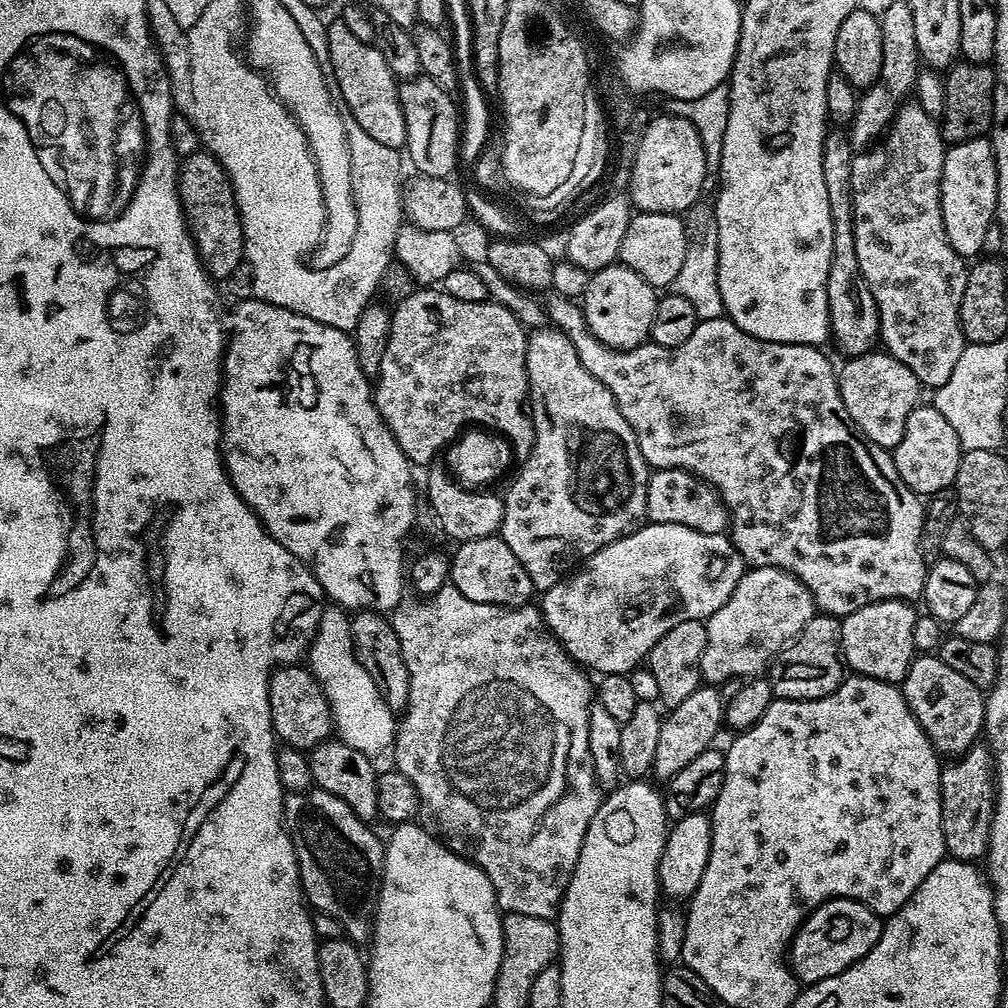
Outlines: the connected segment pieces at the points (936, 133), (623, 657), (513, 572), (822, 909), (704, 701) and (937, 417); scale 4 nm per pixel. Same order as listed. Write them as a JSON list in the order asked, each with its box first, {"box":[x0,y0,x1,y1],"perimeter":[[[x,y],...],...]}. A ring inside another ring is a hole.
[{"box":[852,102,969,390],"perimeter":[[[904,102],[896,111],[886,131],[879,142],[857,151],[852,158],[852,213],[854,214],[854,250],[858,250],[858,266],[862,270],[862,278],[866,278],[866,286],[870,286],[870,294],[874,294],[874,302],[878,306],[880,315],[879,343],[888,351],[891,356],[898,358],[919,378],[921,385],[925,389],[935,390],[942,387],[946,382],[950,382],[950,374],[954,371],[954,366],[958,363],[958,358],[962,358],[962,350],[965,346],[965,338],[960,325],[960,303],[962,294],[966,290],[968,281],[969,265],[965,257],[957,254],[950,246],[946,238],[946,226],[942,222],[942,202],[940,201],[940,179],[942,178],[942,166],[944,165],[944,154],[946,151],[946,141],[944,135],[940,133],[940,124],[937,117],[926,114],[922,106],[917,102]]]},{"box":[542,522,745,674],"perimeter":[[[648,522],[641,526],[638,531],[610,542],[610,546],[602,546],[602,550],[598,550],[588,560],[583,561],[567,579],[562,579],[554,586],[546,589],[543,593],[544,604],[542,603],[544,622],[548,625],[549,630],[554,633],[556,639],[563,643],[564,649],[568,651],[569,656],[579,661],[585,669],[591,670],[593,673],[595,673],[594,671],[600,672],[599,674],[610,672],[628,674],[647,657],[653,646],[667,632],[674,630],[674,626],[678,626],[678,622],[686,622],[687,620],[707,621],[708,617],[714,614],[714,610],[721,608],[731,598],[738,586],[738,582],[744,577],[745,571],[744,559],[727,535],[702,534],[690,526],[682,526],[681,524],[653,524]]]},{"box":[450,536,534,608],"perimeter":[[[499,536],[474,538],[463,541],[456,553],[450,556],[450,583],[466,594],[470,602],[486,602],[503,608],[523,608],[534,595],[532,579],[526,574],[526,566],[514,558],[514,550],[506,546]]]},{"box":[790,898,882,985],"perimeter":[[[837,898],[815,908],[792,937],[790,967],[801,985],[816,984],[858,962],[878,942],[882,920],[857,900]]]},{"box":[652,686,726,782],"perimeter":[[[701,686],[690,694],[690,698],[676,704],[671,711],[662,719],[662,734],[658,734],[658,750],[654,754],[654,766],[652,772],[655,779],[660,782],[667,782],[682,770],[682,766],[687,766],[689,762],[694,762],[698,754],[702,754],[706,749],[713,747],[716,735],[720,732],[720,724],[726,720],[726,696],[719,687]]]},{"box":[891,403,962,498],"perimeter":[[[921,403],[910,418],[906,418],[906,434],[902,434],[902,442],[891,449],[891,454],[894,466],[908,489],[921,498],[931,498],[938,490],[955,485],[962,449],[958,434],[954,434],[954,426],[950,426],[950,422],[946,422],[931,403]]]}]

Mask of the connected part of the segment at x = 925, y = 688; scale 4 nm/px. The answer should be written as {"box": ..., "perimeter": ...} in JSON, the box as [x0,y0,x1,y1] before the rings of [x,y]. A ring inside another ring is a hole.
{"box":[902,655,985,757],"perimeter":[[[917,655],[903,680],[902,691],[916,721],[941,757],[961,756],[981,739],[984,732],[985,693],[970,682],[966,674],[958,674],[958,670],[946,666],[939,655]]]}

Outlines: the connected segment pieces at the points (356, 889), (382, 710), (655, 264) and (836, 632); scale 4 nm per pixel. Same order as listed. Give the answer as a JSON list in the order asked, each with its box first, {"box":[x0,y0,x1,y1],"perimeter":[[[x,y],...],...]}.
[{"box":[284,790,385,946],"perimeter":[[[319,790],[293,792],[284,798],[284,825],[292,835],[296,861],[300,867],[300,886],[307,903],[316,912],[330,914],[344,928],[344,934],[357,946],[364,946],[372,939],[376,918],[376,900],[380,896],[380,883],[384,877],[385,845],[371,832],[369,825],[360,820],[342,798]]]},{"box":[306,606,398,758],"perimeter":[[[339,606],[325,607],[320,629],[316,632],[306,660],[330,702],[339,739],[371,758],[378,758],[387,748],[389,751],[396,738],[398,720],[366,666],[358,662],[356,647],[352,642],[352,622],[345,609]]]},{"box":[619,211,690,289],"perimeter":[[[637,211],[630,226],[626,226],[626,234],[622,234],[619,263],[634,270],[634,274],[638,274],[651,288],[671,289],[678,277],[678,270],[685,261],[690,241],[689,229],[684,229],[684,224],[680,220],[683,219],[674,212]]]},{"box":[770,614,846,700],"perimeter":[[[817,614],[806,622],[800,639],[789,644],[770,665],[772,694],[777,700],[817,700],[838,690],[846,679],[846,665],[840,647],[841,621]]]}]

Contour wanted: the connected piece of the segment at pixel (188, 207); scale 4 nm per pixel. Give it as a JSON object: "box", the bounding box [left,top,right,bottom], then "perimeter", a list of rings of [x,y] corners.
{"box":[179,150,245,282],"perimeter":[[[207,150],[192,152],[179,161],[180,204],[184,207],[184,218],[196,243],[196,252],[204,263],[211,279],[223,282],[227,276],[232,276],[245,263],[244,231],[242,218],[236,205],[236,195],[228,172],[219,160]]]}

